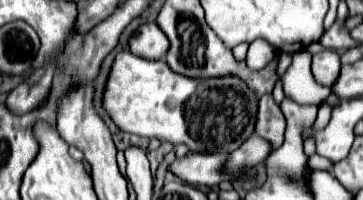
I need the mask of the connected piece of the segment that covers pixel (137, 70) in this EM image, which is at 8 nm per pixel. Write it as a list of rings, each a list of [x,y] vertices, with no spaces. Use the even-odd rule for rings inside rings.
[[[121,51],[107,79],[103,105],[115,125],[127,133],[167,141],[173,147],[185,143],[189,151],[229,155],[255,133],[259,97],[237,75],[187,79],[175,75],[165,61],[149,61]]]

